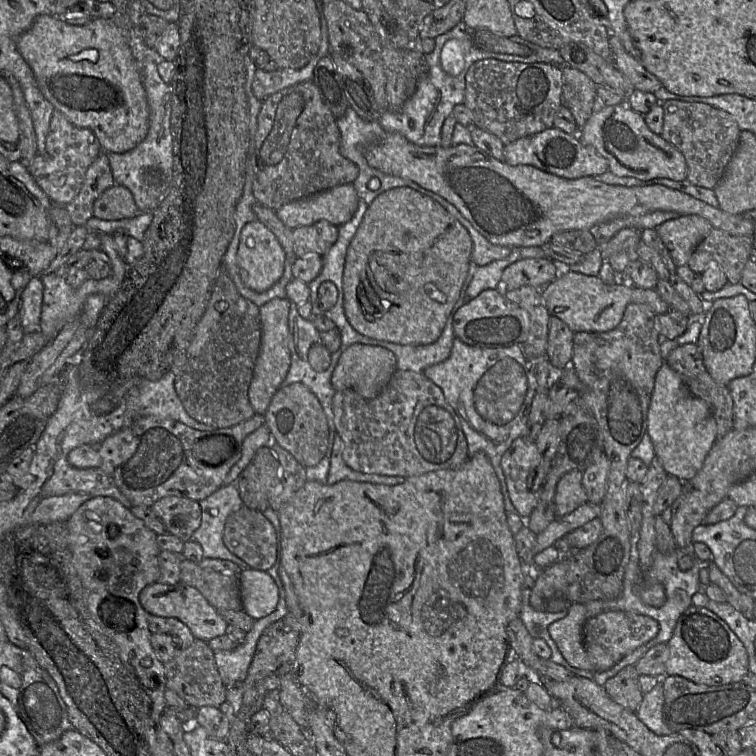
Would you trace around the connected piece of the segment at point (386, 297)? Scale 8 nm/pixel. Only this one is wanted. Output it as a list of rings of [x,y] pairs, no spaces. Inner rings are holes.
[[[409,187],[382,192],[368,205],[346,252],[343,308],[347,320],[357,332],[371,339],[401,345],[434,343],[460,297],[472,249],[468,231],[429,196]]]

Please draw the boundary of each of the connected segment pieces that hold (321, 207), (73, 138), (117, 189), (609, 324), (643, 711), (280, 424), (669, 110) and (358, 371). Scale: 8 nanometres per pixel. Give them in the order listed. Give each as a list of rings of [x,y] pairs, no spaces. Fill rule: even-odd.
[[[343,184],[289,202],[277,209],[276,214],[290,229],[309,226],[320,220],[339,227],[354,216],[359,201],[353,185]]]
[[[55,109],[51,116],[45,149],[37,153],[26,167],[36,184],[53,203],[66,205],[79,193],[87,169],[101,152],[91,130],[75,126]]]
[[[116,183],[105,190],[93,205],[93,216],[104,220],[133,218],[139,212],[130,190]]]
[[[560,270],[559,275],[541,290],[543,302],[550,313],[575,332],[607,332],[621,322],[626,307],[631,303],[646,304],[654,314],[664,314],[671,307],[661,298],[657,289],[637,288],[629,283],[608,285],[599,276]]]
[[[659,682],[650,692],[644,694],[642,703],[635,712],[637,718],[658,736],[671,735],[663,717],[664,687]]]
[[[296,382],[280,387],[263,417],[264,425],[272,435],[272,442],[290,452],[305,468],[318,464],[324,457],[329,435],[327,419],[319,400],[304,384]]]
[[[670,99],[661,104],[663,128],[660,136],[684,156],[686,179],[693,185],[714,189],[738,146],[741,130],[737,122],[726,111],[705,103]]]
[[[355,343],[348,346],[341,354],[331,376],[333,388],[352,389],[366,399],[375,398],[386,386],[392,374],[398,370],[395,355],[380,346]]]

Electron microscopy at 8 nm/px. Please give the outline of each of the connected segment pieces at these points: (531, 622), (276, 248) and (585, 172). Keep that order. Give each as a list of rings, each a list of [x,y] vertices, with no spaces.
[[[525,585],[523,604],[519,617],[534,639],[541,638],[548,644],[552,652],[550,660],[563,666],[574,675],[593,679],[594,671],[576,668],[567,662],[567,660],[563,657],[562,653],[558,649],[555,641],[549,634],[549,625],[556,620],[564,618],[568,614],[568,609],[569,607],[555,613],[535,610],[530,603],[530,591],[526,590]]]
[[[258,219],[244,225],[240,234],[237,264],[243,283],[253,291],[265,292],[282,276],[286,253],[277,237]]]
[[[554,127],[504,145],[503,154],[503,162],[509,165],[530,165],[567,179],[593,177],[609,168],[608,161],[593,146],[583,145],[577,134],[567,134]]]

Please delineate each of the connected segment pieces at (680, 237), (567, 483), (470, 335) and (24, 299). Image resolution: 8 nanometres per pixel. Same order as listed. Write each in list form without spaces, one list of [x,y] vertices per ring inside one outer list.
[[[690,214],[669,219],[655,229],[674,264],[679,267],[688,264],[694,250],[709,235],[712,228],[707,219]]]
[[[571,470],[558,481],[555,492],[556,517],[565,516],[588,502],[587,493],[582,485],[582,477],[582,471]]]
[[[487,289],[462,305],[454,314],[455,336],[470,346],[502,348],[519,344],[523,346],[529,330],[525,310],[507,299],[500,289]]]
[[[32,276],[22,292],[18,314],[25,333],[39,328],[44,285],[40,276]]]

